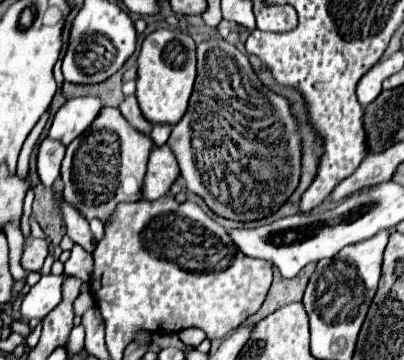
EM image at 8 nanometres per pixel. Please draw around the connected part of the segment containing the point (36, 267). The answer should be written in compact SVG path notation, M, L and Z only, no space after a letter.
M33 238L31 242L27 242L25 250L23 250L23 258L21 258L21 266L27 272L39 272L43 268L43 262L47 258L47 240L37 240Z

